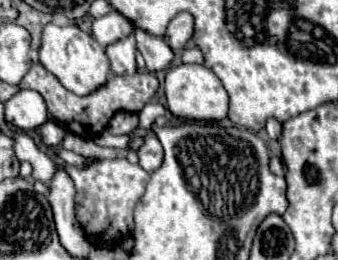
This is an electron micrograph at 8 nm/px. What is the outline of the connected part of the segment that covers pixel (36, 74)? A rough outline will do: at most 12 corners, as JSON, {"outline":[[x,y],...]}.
{"outline":[[37,62],[21,86],[45,98],[51,118],[83,138],[115,112],[141,112],[155,74],[109,76],[89,96],[69,92]]}

